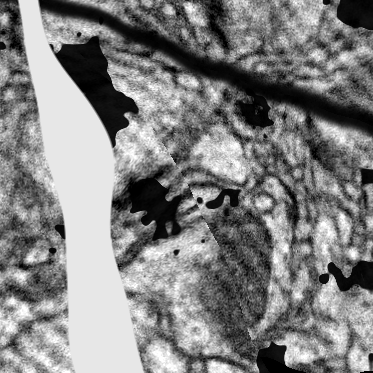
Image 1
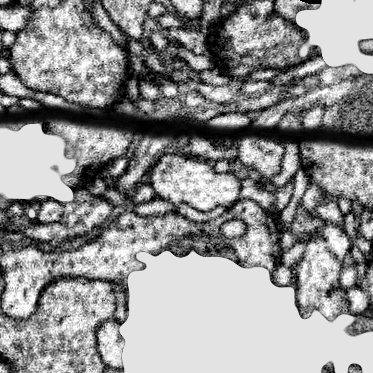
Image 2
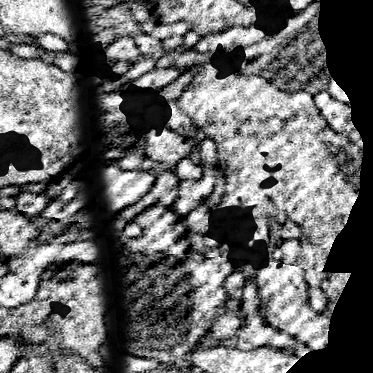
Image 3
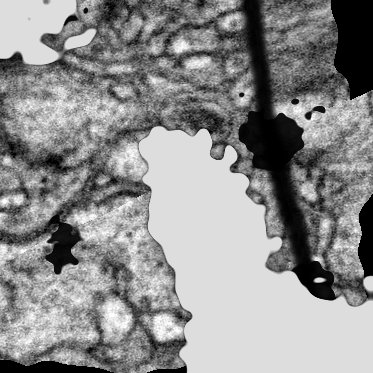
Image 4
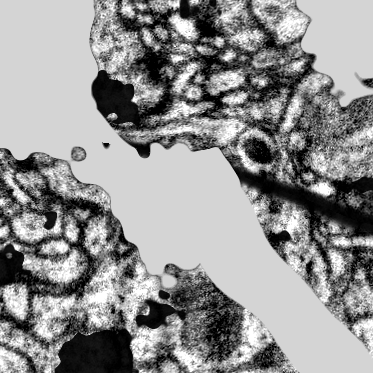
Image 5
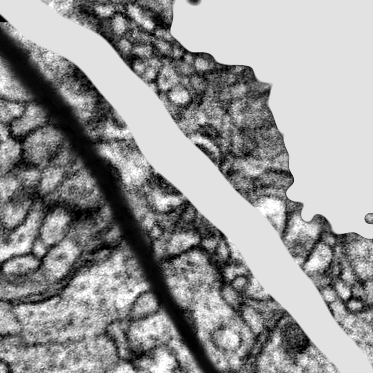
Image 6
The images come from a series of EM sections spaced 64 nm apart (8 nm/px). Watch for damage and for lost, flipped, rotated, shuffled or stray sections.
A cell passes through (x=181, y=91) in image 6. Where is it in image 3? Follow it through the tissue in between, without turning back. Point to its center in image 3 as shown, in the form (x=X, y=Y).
(x=156, y=79)

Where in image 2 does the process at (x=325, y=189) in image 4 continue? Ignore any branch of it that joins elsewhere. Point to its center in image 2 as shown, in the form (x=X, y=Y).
(x=369, y=224)

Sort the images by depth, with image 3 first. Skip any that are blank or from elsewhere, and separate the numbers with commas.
3, 2, 1, 4, 5, 6

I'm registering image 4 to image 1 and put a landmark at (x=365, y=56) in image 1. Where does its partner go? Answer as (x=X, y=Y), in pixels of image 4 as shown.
(x=322, y=19)

